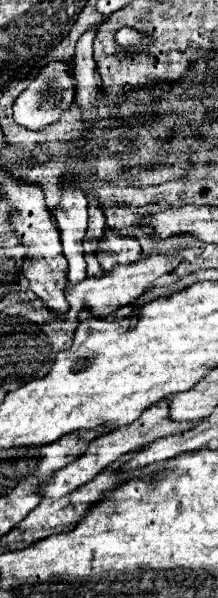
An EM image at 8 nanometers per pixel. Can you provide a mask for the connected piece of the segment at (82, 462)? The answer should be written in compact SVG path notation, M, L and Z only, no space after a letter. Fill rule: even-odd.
M162 400L162 404L156 404L156 406L150 406L148 410L144 410L144 414L140 414L140 418L128 426L120 426L108 434L102 434L100 438L96 438L94 442L90 442L88 450L84 456L76 458L72 464L68 464L66 468L58 470L54 474L54 478L44 484L40 488L40 496L42 498L62 498L66 494L70 494L72 490L76 490L78 486L90 482L96 474L100 474L102 470L106 470L116 458L120 458L122 454L128 454L130 450L136 450L138 446L146 446L158 438L166 438L166 436L172 436L172 434L180 434L180 432L186 432L186 430L192 430L198 422L176 422L170 418L170 412L168 412L168 400Z

